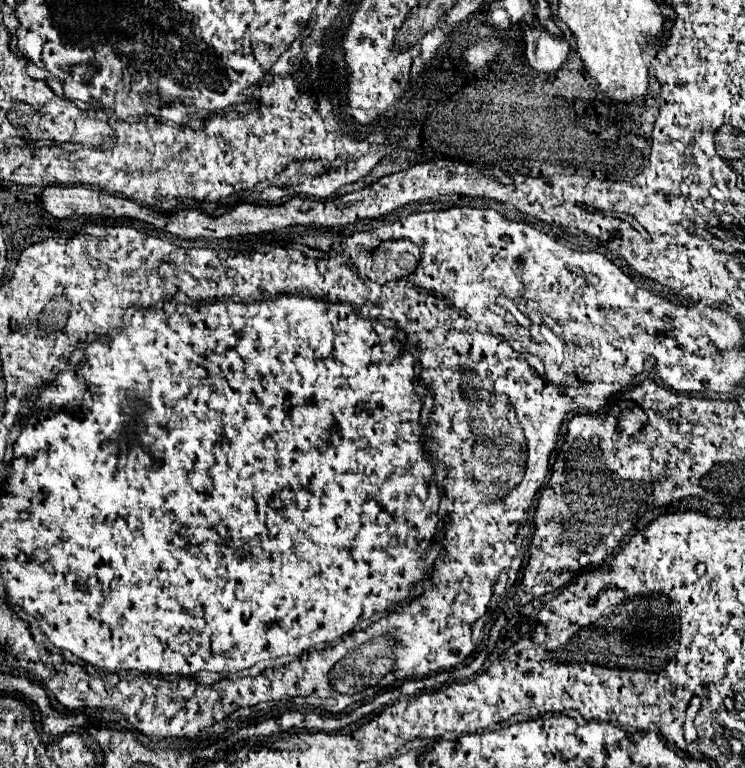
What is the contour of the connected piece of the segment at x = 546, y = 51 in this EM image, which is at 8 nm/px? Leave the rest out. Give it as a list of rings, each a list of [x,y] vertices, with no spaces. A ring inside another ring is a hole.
[[[542,30],[540,38],[524,48],[524,54],[528,58],[528,64],[536,72],[546,72],[546,74],[556,74],[562,64],[566,62],[570,52],[570,46],[564,38],[556,38]]]

